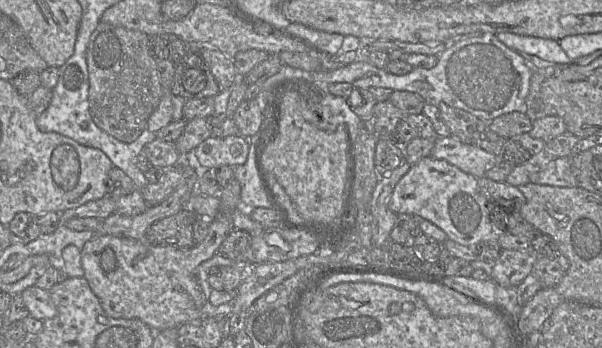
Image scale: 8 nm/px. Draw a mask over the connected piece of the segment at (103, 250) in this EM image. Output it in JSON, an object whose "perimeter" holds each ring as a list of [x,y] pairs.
{"perimeter":[[[234,179],[219,192],[220,206],[205,239],[190,248],[158,245],[147,240],[96,235],[81,251],[84,278],[105,313],[115,319],[139,319],[155,332],[207,316],[207,301],[195,278],[196,268],[212,258],[233,230],[233,214],[241,209],[241,185]]]}

